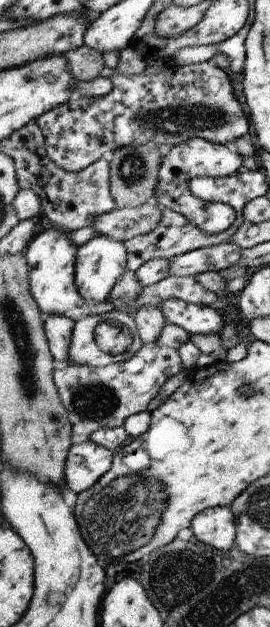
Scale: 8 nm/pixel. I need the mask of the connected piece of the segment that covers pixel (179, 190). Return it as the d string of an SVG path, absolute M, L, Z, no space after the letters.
M193 137L188 141L175 145L160 166L159 184L156 186L156 204L162 210L171 209L189 222L198 226L208 234L216 234L226 230L235 220L236 212L232 206L223 202L201 200L193 196L188 182L195 177L228 177L243 169L243 156L235 154L226 145L209 142L201 137Z

